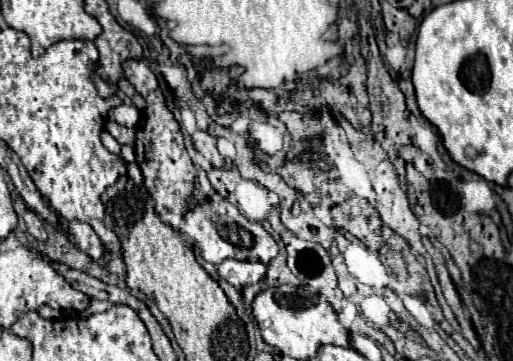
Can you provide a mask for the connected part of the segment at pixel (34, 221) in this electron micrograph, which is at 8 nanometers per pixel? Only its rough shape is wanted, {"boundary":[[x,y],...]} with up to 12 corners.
{"boundary":[[27,209],[23,219],[37,241],[47,241],[43,221],[35,211]]}

